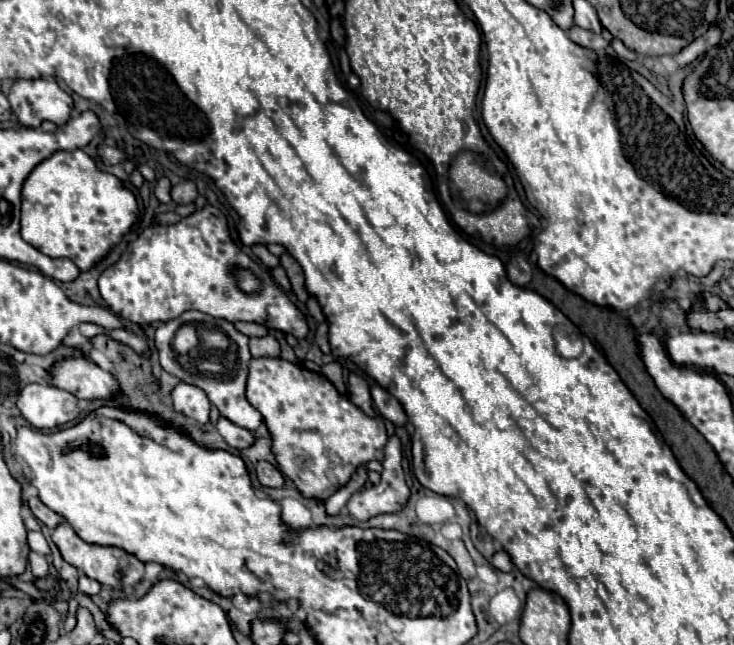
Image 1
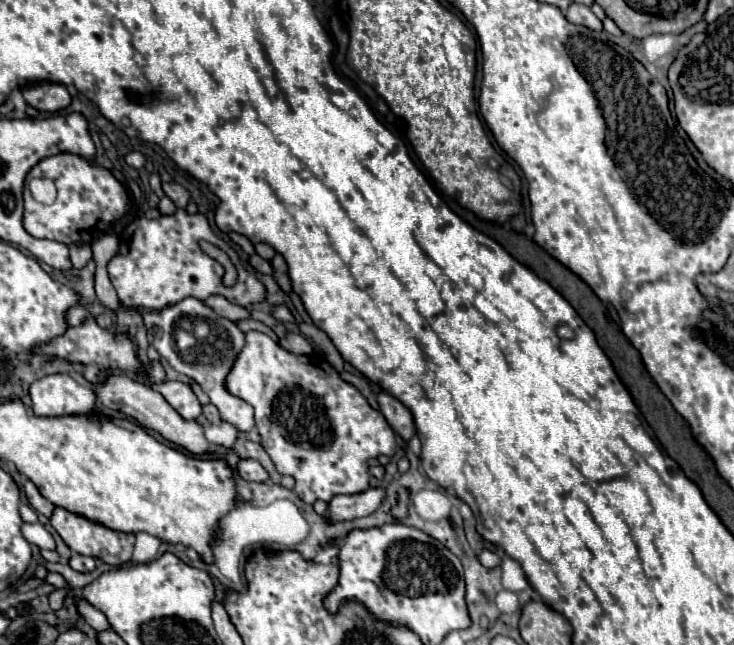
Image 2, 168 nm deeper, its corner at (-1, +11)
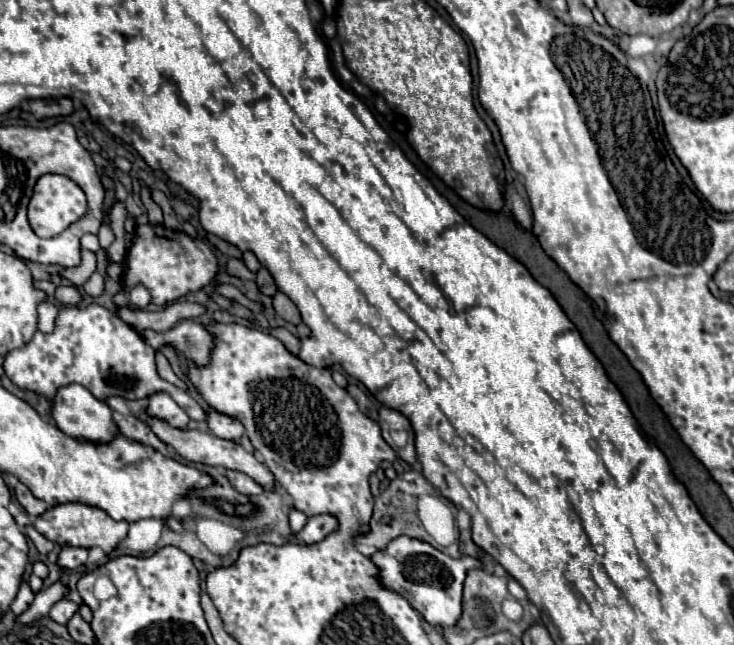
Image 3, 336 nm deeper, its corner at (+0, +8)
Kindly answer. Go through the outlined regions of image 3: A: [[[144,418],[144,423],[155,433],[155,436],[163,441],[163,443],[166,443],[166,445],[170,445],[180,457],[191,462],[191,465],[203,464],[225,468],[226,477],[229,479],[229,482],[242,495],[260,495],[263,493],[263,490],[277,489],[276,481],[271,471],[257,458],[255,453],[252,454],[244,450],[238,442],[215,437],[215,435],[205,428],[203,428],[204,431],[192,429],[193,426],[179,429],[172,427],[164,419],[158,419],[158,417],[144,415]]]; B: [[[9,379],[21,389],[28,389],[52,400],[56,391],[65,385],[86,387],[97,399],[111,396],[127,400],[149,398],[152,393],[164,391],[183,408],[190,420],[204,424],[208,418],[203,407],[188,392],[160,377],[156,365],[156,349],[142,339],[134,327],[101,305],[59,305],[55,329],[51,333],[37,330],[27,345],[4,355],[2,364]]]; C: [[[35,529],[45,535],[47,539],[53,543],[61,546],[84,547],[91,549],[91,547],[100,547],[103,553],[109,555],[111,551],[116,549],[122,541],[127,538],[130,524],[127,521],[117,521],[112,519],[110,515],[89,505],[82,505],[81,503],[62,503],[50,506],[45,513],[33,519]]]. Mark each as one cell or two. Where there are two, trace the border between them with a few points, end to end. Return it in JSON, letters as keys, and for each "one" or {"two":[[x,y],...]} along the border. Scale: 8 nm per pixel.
{"A":{"two":[[226,470],[236,469],[249,474],[264,489]]},"B":"one","C":"one"}

